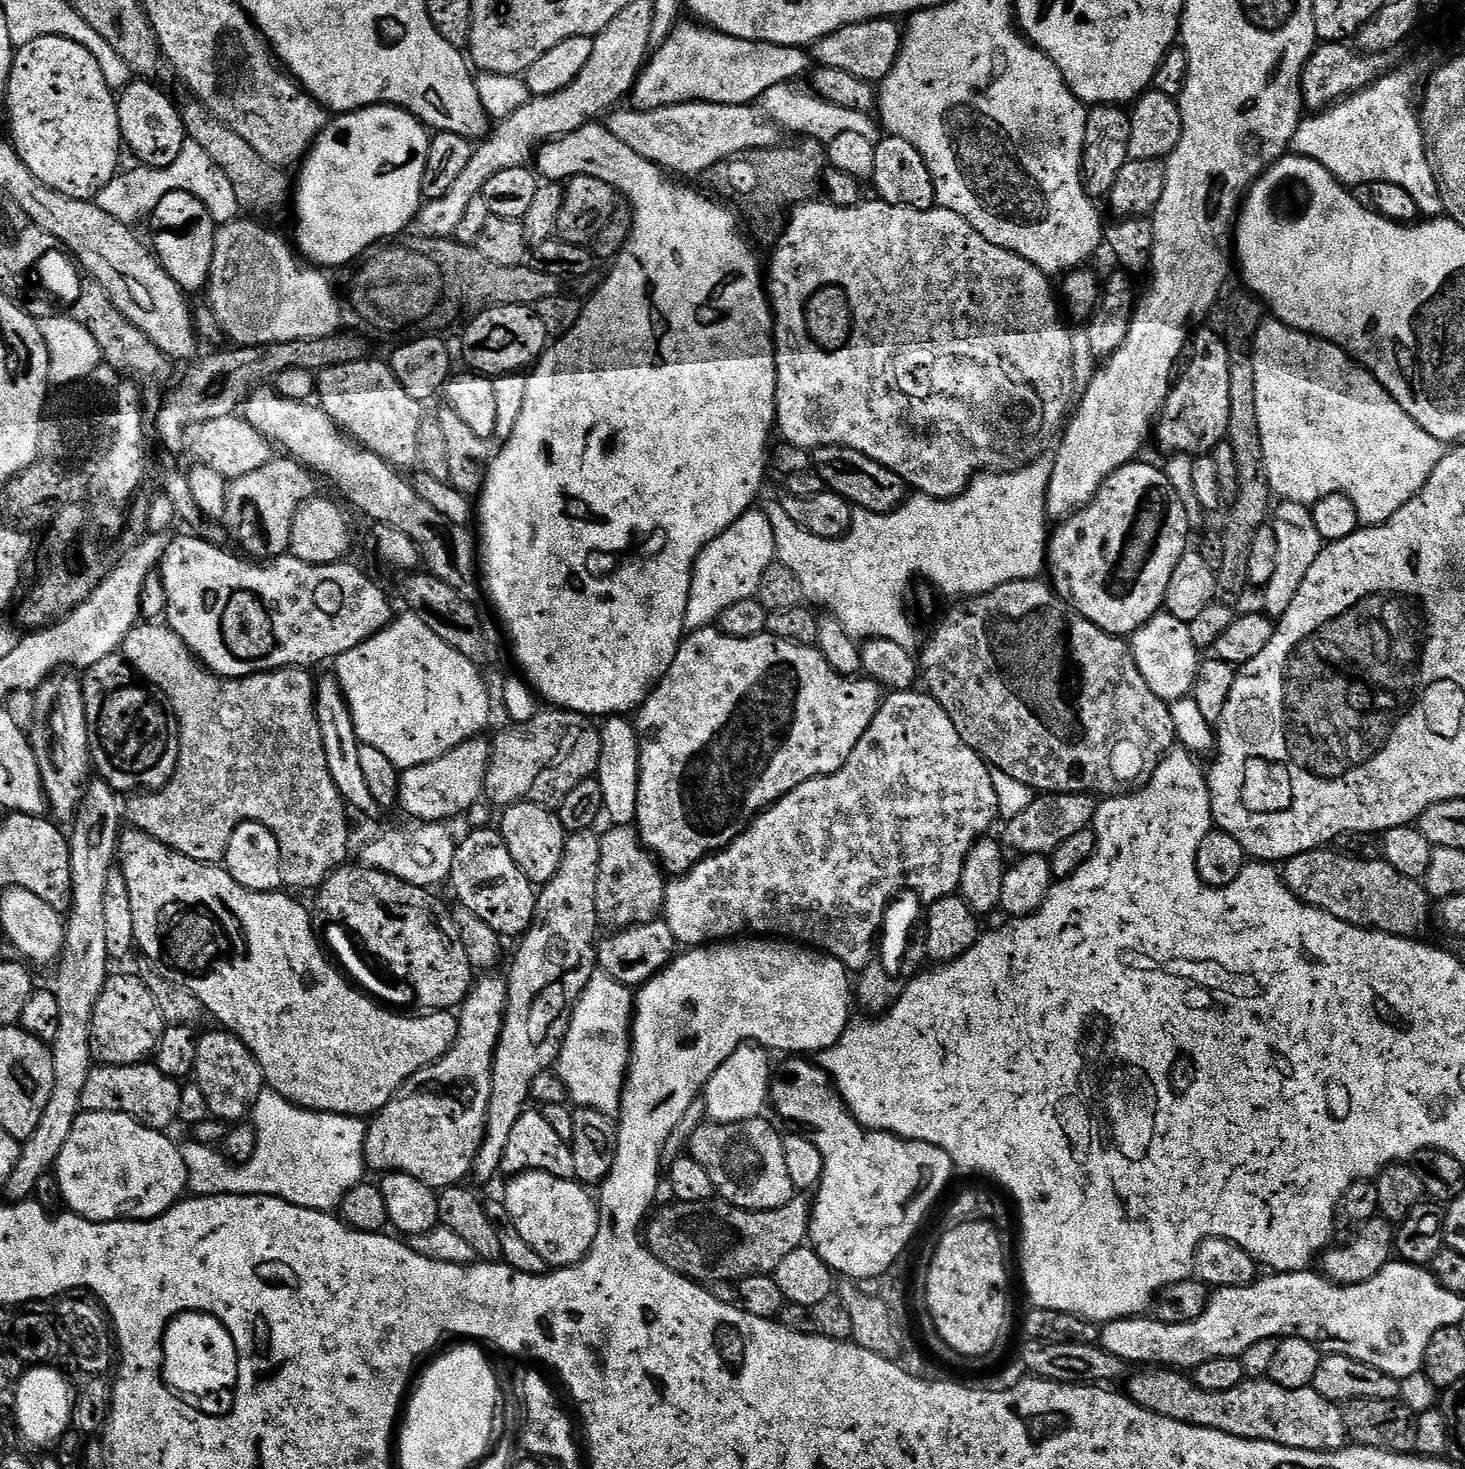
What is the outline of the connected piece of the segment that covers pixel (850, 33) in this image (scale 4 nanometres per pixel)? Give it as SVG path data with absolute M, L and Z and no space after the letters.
M881 18L842 26L811 45L810 55L821 68L842 70L869 82L882 82L890 74L902 47L902 28L896 24L899 23L895 19Z

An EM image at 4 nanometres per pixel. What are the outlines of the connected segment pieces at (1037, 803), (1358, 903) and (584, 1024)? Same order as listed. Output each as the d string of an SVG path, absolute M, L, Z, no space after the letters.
M1075 792L1074 794L1040 794L1035 797L1004 828L1002 844L1009 853L1020 856L1043 856L1052 854L1055 848L1072 840L1084 827L1093 823L1097 801L1091 795Z
M1343 851L1303 852L1283 861L1284 884L1303 904L1334 914L1355 928L1388 932L1392 936L1420 938L1428 928L1428 911L1434 904L1421 881L1398 874L1383 858L1361 858Z
M595 971L574 1006L566 1038L560 1047L554 1065L556 1075L562 1078L571 1103L582 1108L593 1108L604 1116L615 1117L620 1111L620 1095L624 1092L624 1078L628 1075L628 1059L632 1057L632 1017L634 992L602 971Z

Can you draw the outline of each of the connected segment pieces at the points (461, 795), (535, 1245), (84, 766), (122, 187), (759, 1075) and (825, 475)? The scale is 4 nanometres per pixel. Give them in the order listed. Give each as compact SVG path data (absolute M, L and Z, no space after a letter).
M484 738L467 740L442 758L422 766L403 769L400 773L399 811L425 824L452 822L455 816L468 812L484 796L484 775L492 757L491 743Z
M545 1172L513 1175L504 1192L504 1208L524 1244L553 1269L571 1268L594 1246L602 1223L600 1205L585 1185L575 1179L554 1178Z
M56 674L36 689L36 719L32 721L30 739L38 758L44 796L48 799L51 815L57 821L71 821L75 817L94 765L88 748L88 723L81 681L65 674Z
M185 139L182 154L178 154L178 162L168 168L135 167L129 172L121 171L96 197L99 208L110 214L110 218L118 218L118 222L136 226L139 220L147 221L158 202L171 191L188 191L194 198L200 199L217 225L228 224L241 215L238 198L226 174L222 174L218 162L214 162L214 158L210 158L210 154L206 154L206 150L202 150L202 146L193 140Z
M749 1042L743 1044L714 1074L702 1093L702 1103L707 1119L714 1124L729 1124L743 1120L755 1120L770 1100L770 1085L774 1079L773 1065L768 1065L769 1053Z
M822 446L821 448L811 449L812 469L817 478L821 480L823 487L830 492L836 492L842 498L846 498L848 503L857 509L865 512L877 512L883 516L887 512L893 512L899 508L905 500L909 499L910 488L909 481L902 479L898 474L894 474L894 470L883 468L878 462L874 462L874 458L866 458L864 452L860 452L856 447L847 448L846 446Z

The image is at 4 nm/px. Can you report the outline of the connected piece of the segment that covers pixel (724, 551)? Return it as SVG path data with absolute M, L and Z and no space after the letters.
M749 510L714 538L700 552L692 567L690 602L686 602L685 629L695 630L715 625L728 607L753 599L760 591L762 574L776 560L774 534L770 530L767 511Z

